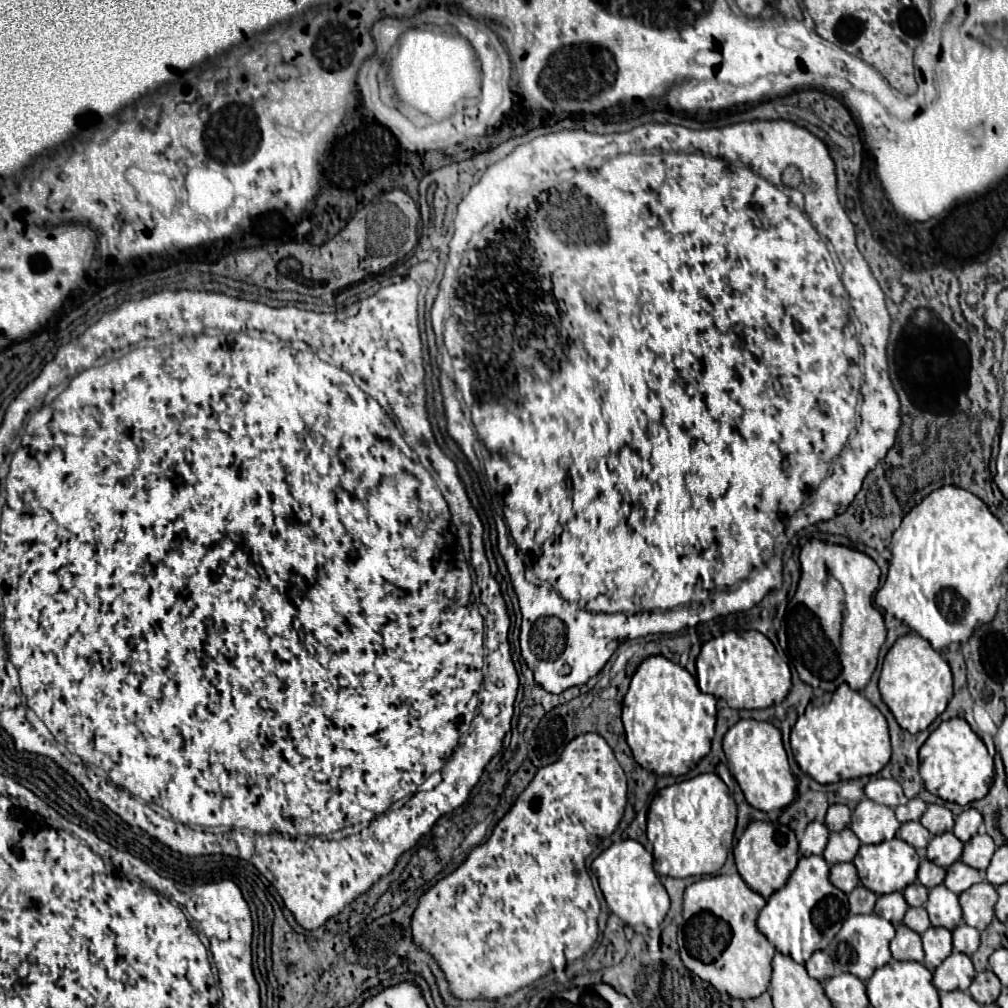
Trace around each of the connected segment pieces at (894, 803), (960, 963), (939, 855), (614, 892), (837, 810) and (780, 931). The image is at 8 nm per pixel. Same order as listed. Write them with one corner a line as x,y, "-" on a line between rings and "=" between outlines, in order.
893,778
869,780
869,784
865,786
865,796
869,800
873,800
877,804
883,804
883,806
889,806
889,808
897,808
899,804
907,802
901,784
=
953,952
941,966
933,972
933,984
941,992
951,990
967,990
975,978
975,968
969,956
961,952
=
953,832
933,836
933,840
927,846
927,858
943,868
957,862
961,854
963,854
963,842
=
621,840
611,844
593,860
591,872
599,882
609,910
629,926
645,924
647,928
657,928
663,922
669,910
669,896
653,870
653,854
647,852
643,844
637,840
=
833,804
827,812
827,818
825,818
825,824
831,832
839,832
839,830
845,830
851,822
851,810
845,806
845,804
=
803,856
793,874
789,876
789,882
781,890
777,890
777,894
771,894
767,904
761,908
757,928
781,954
789,954
795,962
803,964
813,952
829,946
829,942
841,930
847,914
847,896
831,884
825,858

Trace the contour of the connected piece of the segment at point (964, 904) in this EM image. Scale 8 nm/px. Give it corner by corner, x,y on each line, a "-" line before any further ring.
981,882
959,894
961,908
963,908
963,920
965,924
977,928
983,932
989,922
993,920
995,912
995,902
997,902
997,892
989,882

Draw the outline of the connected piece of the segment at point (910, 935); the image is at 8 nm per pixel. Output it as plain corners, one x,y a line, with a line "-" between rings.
899,926
895,938
891,940
891,952
895,960
913,960
923,962
923,946
921,936
915,930
909,930
907,926

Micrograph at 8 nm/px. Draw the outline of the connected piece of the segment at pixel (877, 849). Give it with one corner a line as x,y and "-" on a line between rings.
893,838
893,840
887,840
887,842
875,844
875,846
861,846
853,864
857,868
861,884
881,896
881,894
899,892
905,886
915,882
917,870
919,870
919,854
915,852
913,846
909,846
901,838

